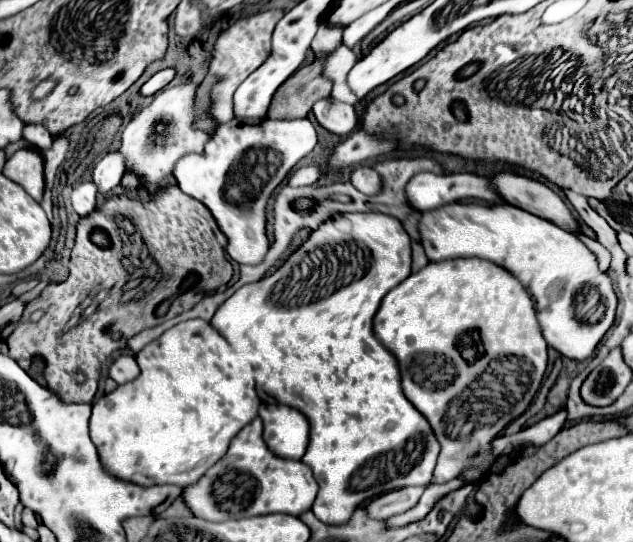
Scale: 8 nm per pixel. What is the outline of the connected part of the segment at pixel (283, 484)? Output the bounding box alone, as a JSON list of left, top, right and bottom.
[180,417,318,521]

